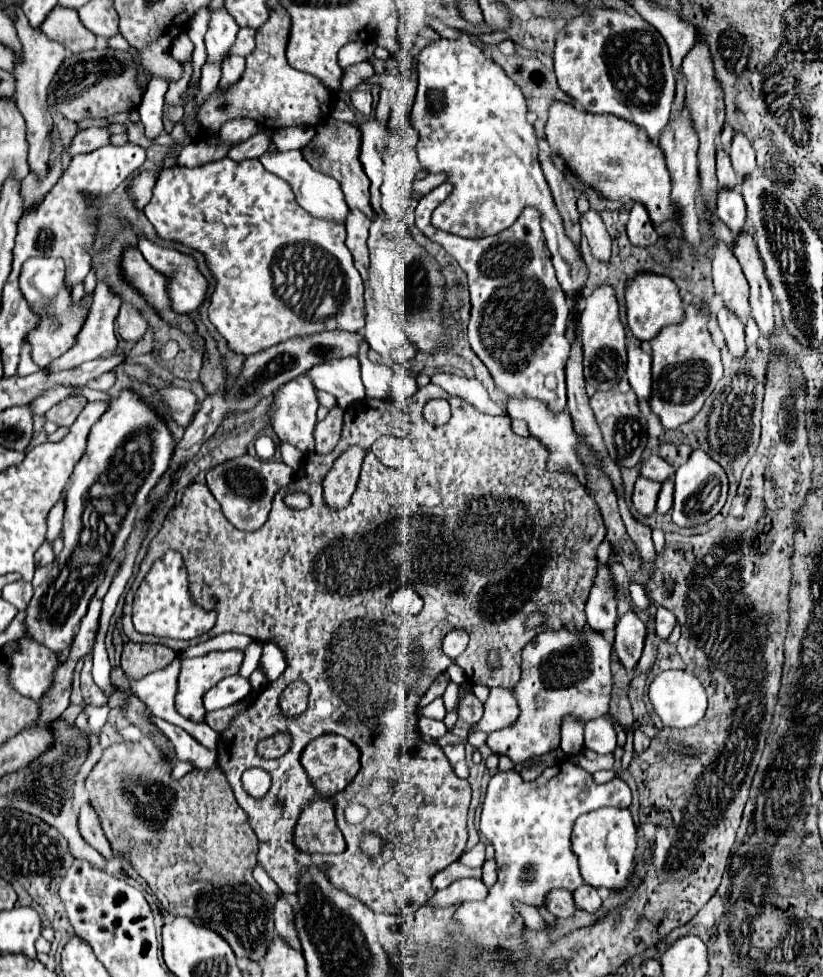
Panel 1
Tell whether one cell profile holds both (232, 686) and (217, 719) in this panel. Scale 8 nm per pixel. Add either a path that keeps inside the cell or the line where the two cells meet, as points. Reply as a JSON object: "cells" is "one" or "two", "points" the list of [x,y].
{"cells":"two","points":[[207,711],[219,710],[220,708],[226,709],[228,706],[231,706],[232,704],[241,702],[242,700],[248,700]]}

